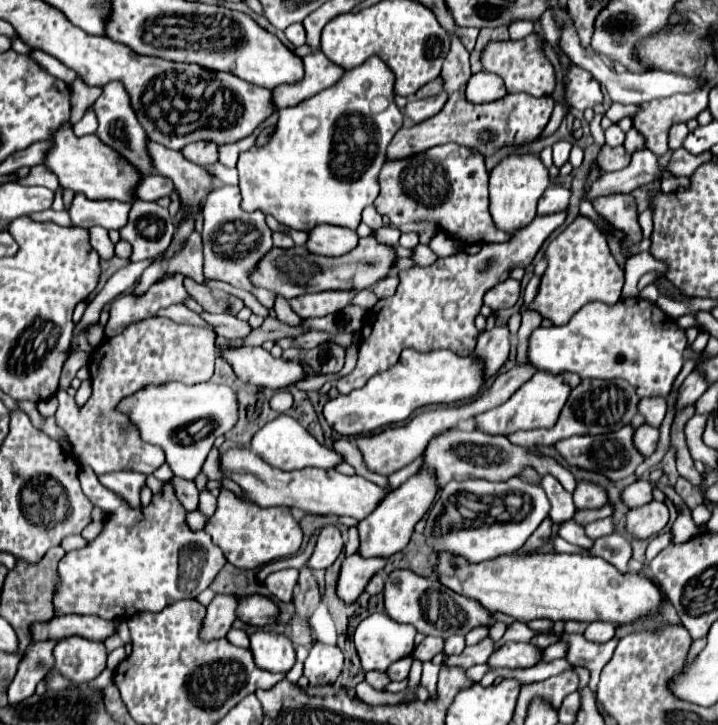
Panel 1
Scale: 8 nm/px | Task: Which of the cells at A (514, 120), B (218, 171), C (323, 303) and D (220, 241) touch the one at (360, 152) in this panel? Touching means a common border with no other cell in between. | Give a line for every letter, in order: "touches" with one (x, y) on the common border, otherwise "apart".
A: touches (391, 140)
B: touches (237, 175)
C: apart
D: touches (245, 209)

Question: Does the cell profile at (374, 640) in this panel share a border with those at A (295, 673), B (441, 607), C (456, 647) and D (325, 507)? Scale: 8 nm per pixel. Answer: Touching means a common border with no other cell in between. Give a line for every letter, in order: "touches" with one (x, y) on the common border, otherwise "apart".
A: apart
B: touches (399, 622)
C: apart
D: apart

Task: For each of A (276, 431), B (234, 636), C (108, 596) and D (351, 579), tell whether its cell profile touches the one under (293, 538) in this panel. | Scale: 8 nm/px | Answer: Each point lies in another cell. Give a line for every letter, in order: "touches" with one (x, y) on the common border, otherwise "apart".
A: apart
B: apart
C: touches (215, 544)
D: apart

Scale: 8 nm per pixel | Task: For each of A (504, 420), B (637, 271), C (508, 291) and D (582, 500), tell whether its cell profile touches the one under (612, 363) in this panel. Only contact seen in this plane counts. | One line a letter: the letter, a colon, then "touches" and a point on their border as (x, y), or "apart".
A: touches (549, 371)
B: touches (629, 297)
C: apart
D: apart

